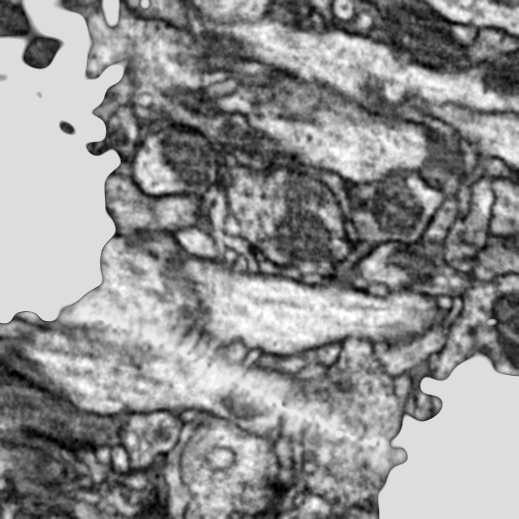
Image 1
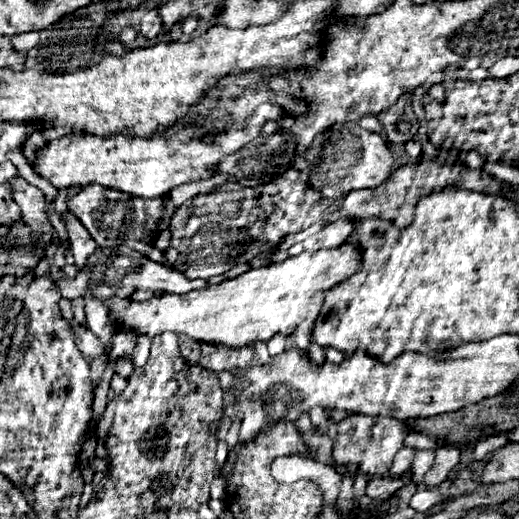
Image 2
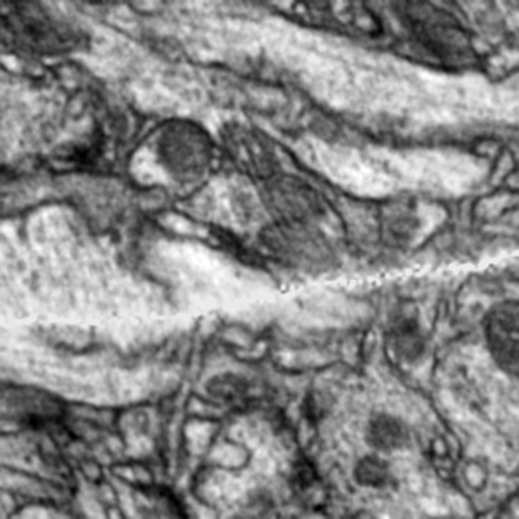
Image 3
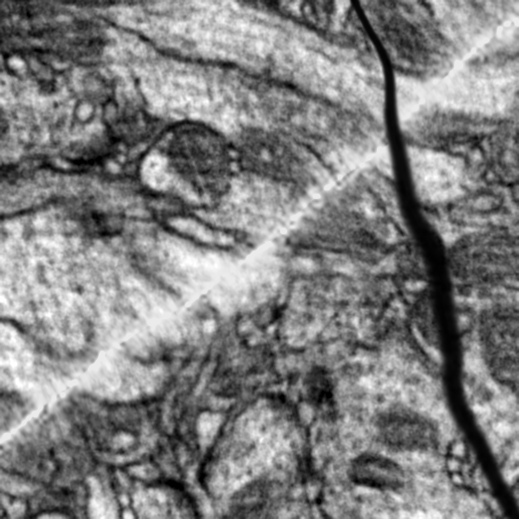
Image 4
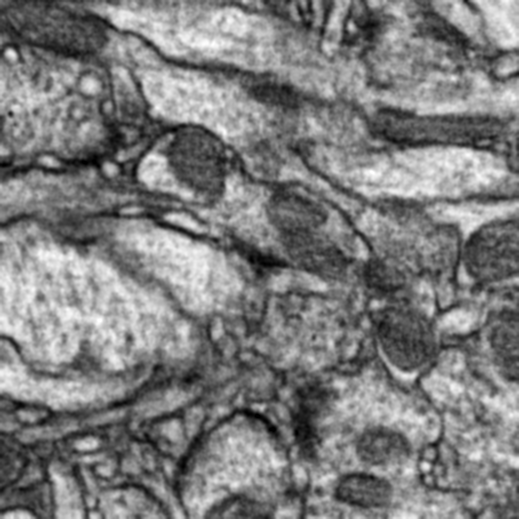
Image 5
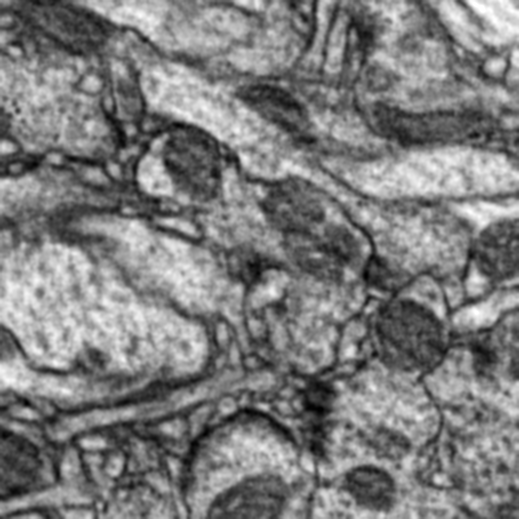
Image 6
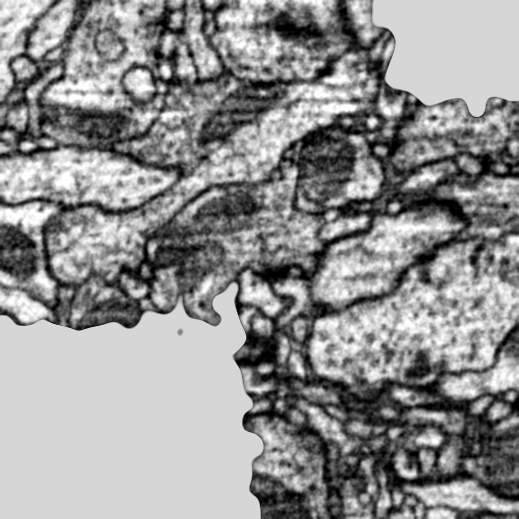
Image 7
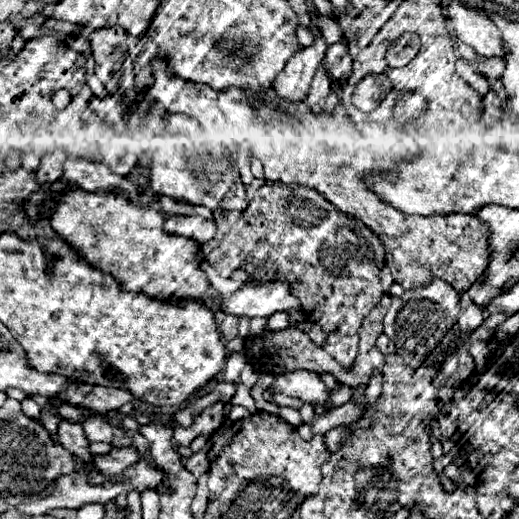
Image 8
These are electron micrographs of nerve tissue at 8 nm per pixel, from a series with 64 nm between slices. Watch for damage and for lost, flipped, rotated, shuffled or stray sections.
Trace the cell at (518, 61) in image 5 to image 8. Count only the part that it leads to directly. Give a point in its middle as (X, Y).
(492, 69)

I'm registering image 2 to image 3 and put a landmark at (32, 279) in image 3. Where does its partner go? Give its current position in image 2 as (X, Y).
(478, 279)

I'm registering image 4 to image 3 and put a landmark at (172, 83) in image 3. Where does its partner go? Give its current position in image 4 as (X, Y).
(183, 83)

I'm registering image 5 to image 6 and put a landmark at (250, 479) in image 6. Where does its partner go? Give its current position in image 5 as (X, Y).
(245, 486)

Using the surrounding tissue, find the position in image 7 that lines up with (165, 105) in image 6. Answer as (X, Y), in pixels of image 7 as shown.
(353, 105)

